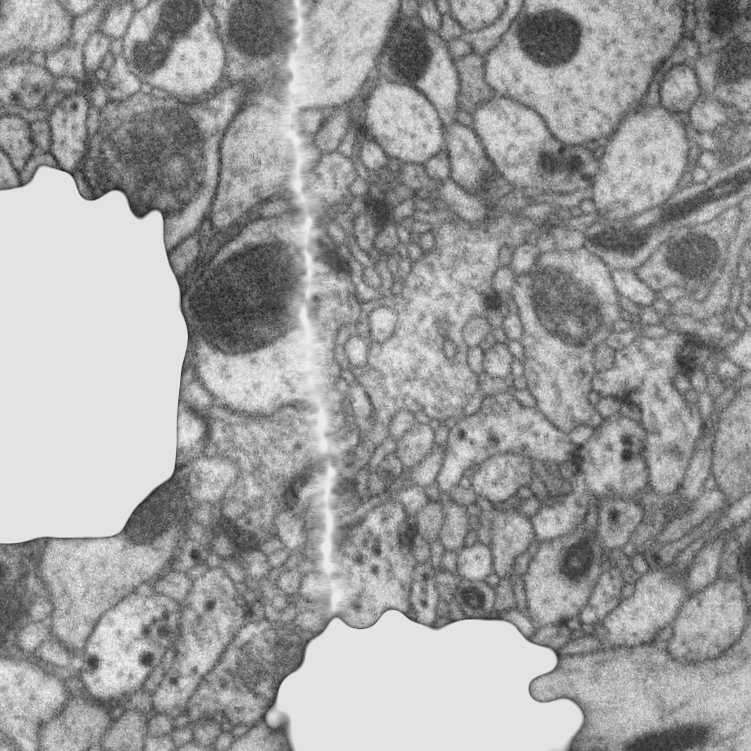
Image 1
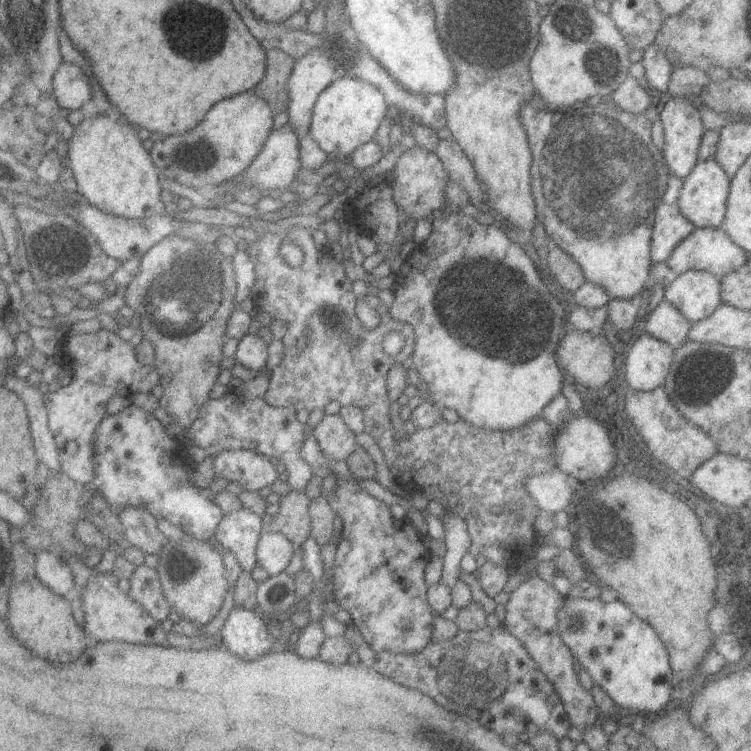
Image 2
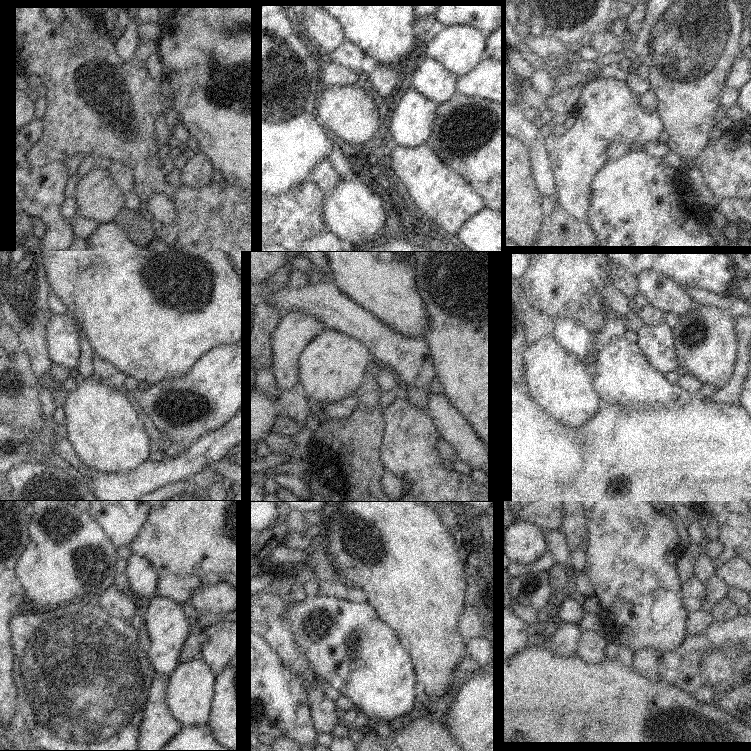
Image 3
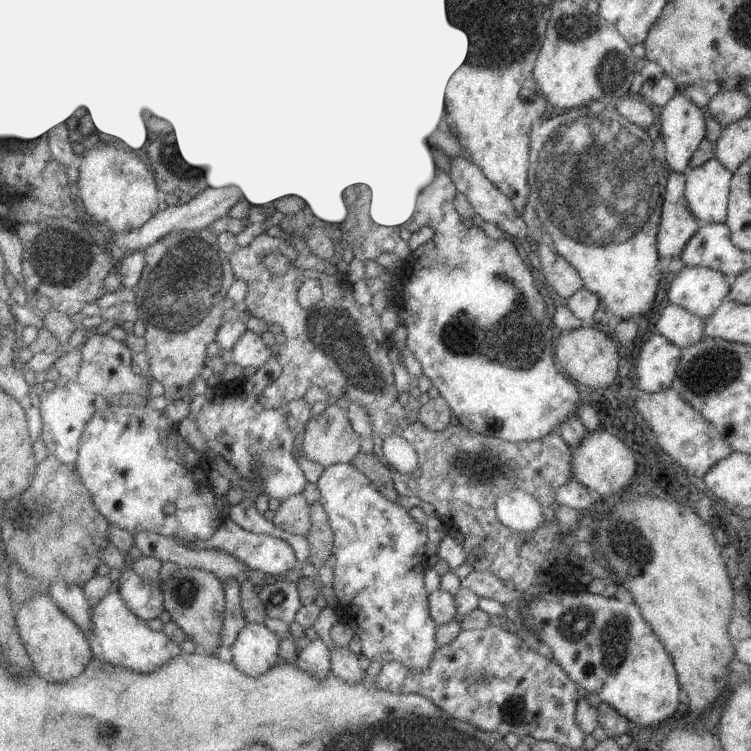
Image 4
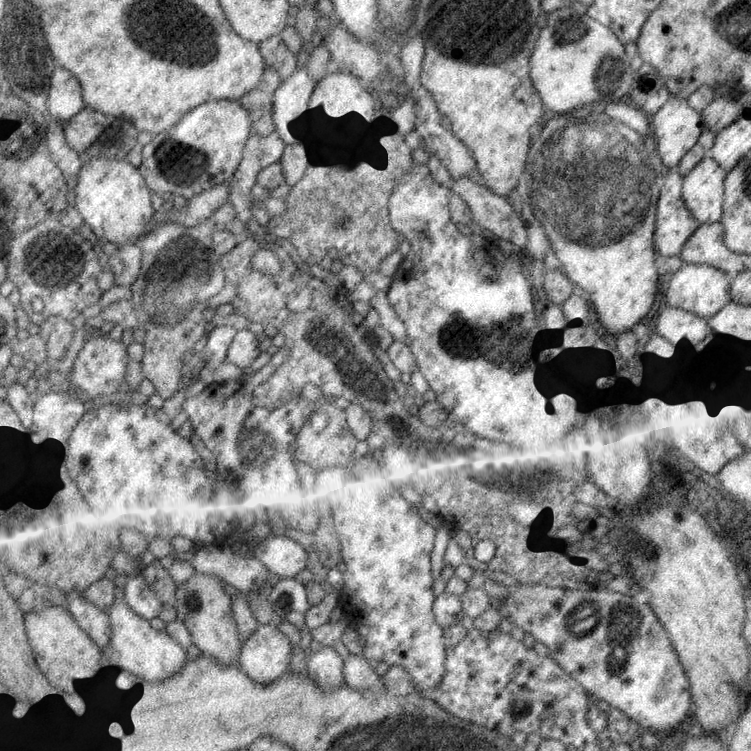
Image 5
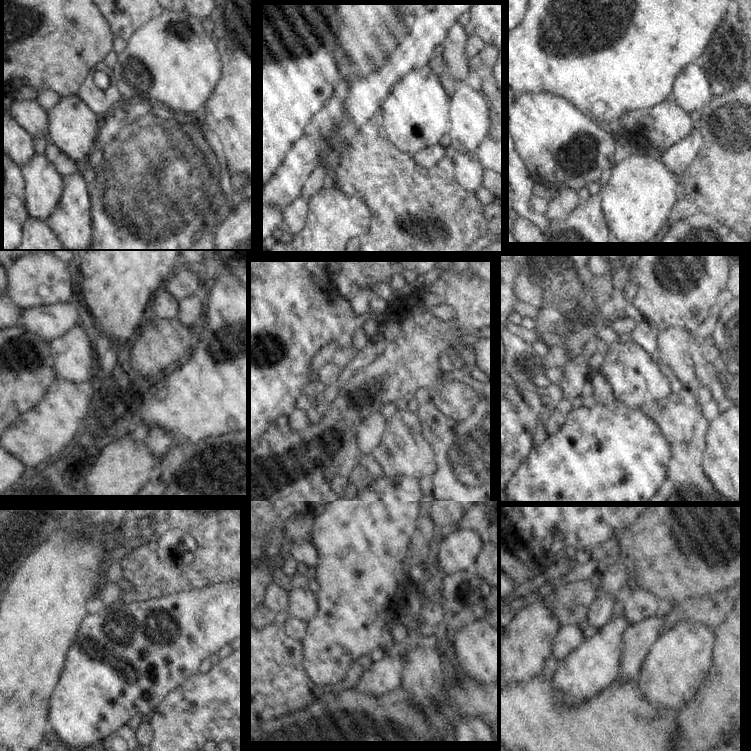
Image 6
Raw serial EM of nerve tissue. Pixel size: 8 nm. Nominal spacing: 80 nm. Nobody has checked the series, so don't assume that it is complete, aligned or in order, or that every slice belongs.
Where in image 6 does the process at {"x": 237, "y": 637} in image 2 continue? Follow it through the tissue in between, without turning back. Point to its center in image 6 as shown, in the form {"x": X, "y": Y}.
{"x": 479, "y": 652}

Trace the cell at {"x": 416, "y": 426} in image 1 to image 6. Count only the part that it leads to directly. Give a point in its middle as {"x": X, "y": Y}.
{"x": 401, "y": 451}

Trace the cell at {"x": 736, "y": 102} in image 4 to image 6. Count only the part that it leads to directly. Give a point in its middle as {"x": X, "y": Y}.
{"x": 28, "y": 114}

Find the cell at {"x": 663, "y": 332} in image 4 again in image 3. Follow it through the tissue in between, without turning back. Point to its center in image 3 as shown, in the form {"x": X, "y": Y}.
{"x": 432, "y": 80}

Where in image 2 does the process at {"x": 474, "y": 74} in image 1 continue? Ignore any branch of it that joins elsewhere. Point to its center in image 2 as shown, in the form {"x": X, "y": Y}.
{"x": 274, "y": 88}

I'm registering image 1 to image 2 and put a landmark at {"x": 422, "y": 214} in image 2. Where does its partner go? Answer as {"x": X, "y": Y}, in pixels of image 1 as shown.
{"x": 326, "y": 222}

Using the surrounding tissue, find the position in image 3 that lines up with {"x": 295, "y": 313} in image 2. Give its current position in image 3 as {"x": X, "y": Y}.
{"x": 60, "y": 70}

